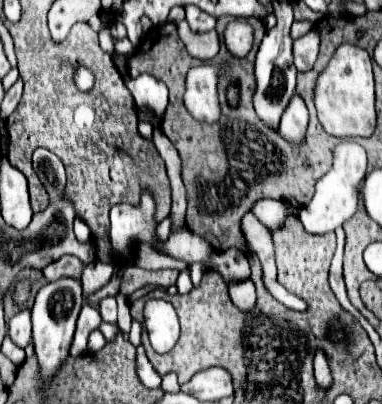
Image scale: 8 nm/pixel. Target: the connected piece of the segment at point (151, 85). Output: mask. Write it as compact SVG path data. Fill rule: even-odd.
M150 74L138 78L126 78L126 86L132 92L138 108L148 108L154 118L162 118L168 106L168 88Z

